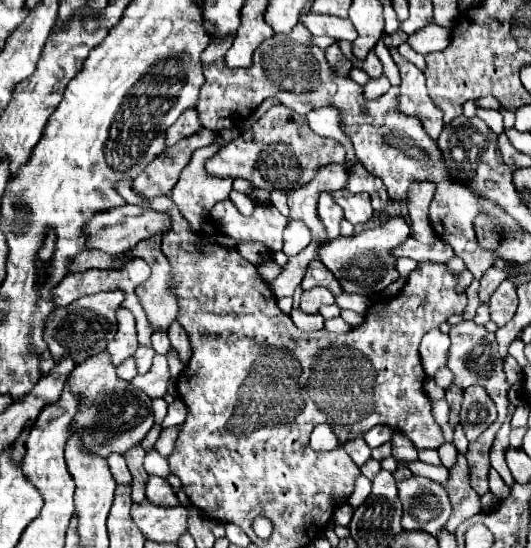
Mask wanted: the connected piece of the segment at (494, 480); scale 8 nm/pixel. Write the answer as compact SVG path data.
M490 471L490 491L498 497L498 499L504 499L510 491L510 487L502 481L502 477L496 473L496 471Z

